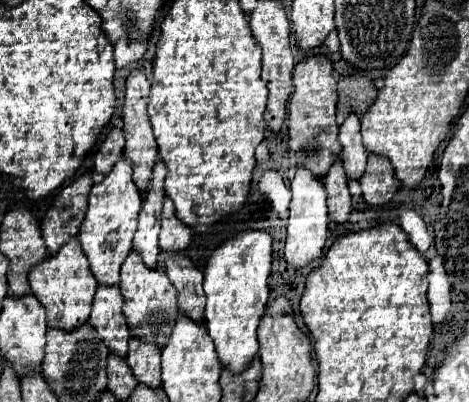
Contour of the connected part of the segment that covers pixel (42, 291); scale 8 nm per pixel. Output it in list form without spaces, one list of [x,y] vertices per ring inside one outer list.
[[[72,236],[56,254],[50,254],[40,264],[36,264],[28,272],[28,282],[30,282],[32,294],[42,302],[42,306],[48,312],[48,324],[56,328],[72,330],[80,326],[80,322],[88,320],[98,282],[90,272],[90,262],[76,236]]]

